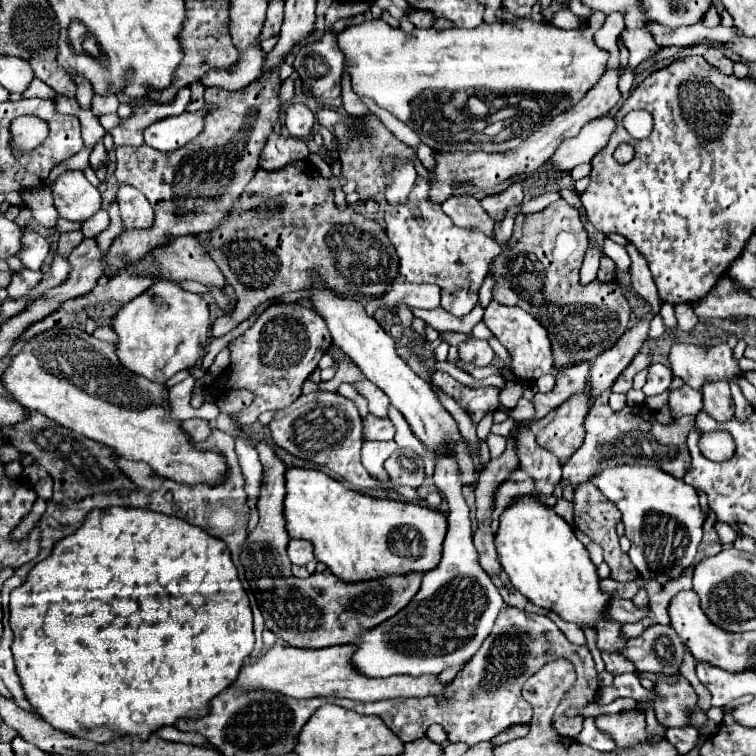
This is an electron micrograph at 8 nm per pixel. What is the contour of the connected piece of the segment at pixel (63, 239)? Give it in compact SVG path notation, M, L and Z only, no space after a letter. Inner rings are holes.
M72 230L72 232L64 232L60 234L60 240L58 240L58 250L60 252L66 252L66 256L72 252L74 246L80 244L80 240L84 238L82 230Z

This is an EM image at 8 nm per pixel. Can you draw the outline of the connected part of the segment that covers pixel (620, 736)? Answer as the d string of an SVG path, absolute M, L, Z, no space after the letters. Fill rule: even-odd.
M640 708L636 710L626 710L620 714L604 714L596 718L598 728L604 732L610 732L614 736L618 748L634 746L638 742L658 742L660 736L652 736L646 732L646 722L644 722L644 712Z

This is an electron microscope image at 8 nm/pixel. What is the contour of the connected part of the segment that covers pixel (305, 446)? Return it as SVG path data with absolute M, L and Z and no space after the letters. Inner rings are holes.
M312 392L300 396L292 406L288 406L282 414L278 412L270 422L274 442L288 450L290 454L328 466L334 474L342 476L346 482L354 484L354 488L382 488L380 480L370 476L360 462L360 448L362 448L362 420L358 414L356 404L338 394L338 392Z

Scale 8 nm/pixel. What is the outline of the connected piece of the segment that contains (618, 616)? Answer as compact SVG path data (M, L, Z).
M610 598L610 604L606 606L606 616L610 620L618 622L636 622L644 616L648 616L648 608L636 608L632 600L622 600L622 598Z

